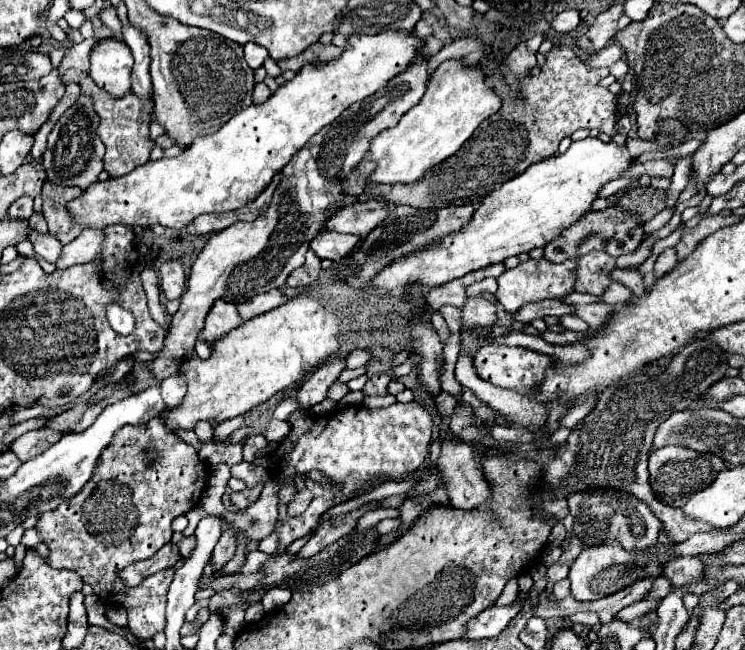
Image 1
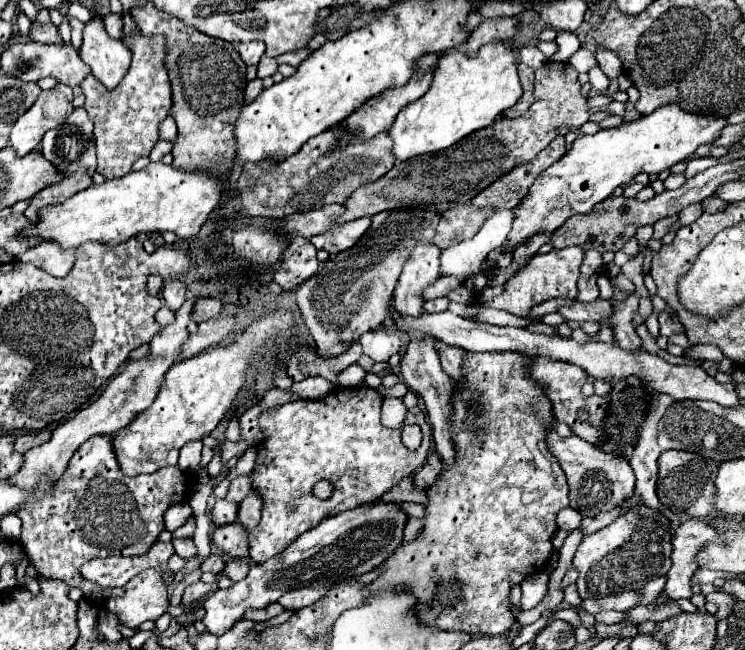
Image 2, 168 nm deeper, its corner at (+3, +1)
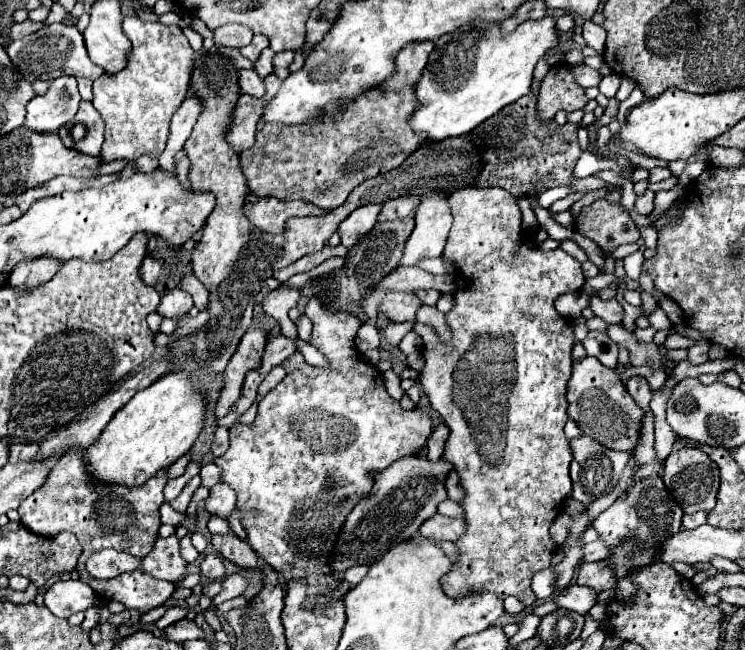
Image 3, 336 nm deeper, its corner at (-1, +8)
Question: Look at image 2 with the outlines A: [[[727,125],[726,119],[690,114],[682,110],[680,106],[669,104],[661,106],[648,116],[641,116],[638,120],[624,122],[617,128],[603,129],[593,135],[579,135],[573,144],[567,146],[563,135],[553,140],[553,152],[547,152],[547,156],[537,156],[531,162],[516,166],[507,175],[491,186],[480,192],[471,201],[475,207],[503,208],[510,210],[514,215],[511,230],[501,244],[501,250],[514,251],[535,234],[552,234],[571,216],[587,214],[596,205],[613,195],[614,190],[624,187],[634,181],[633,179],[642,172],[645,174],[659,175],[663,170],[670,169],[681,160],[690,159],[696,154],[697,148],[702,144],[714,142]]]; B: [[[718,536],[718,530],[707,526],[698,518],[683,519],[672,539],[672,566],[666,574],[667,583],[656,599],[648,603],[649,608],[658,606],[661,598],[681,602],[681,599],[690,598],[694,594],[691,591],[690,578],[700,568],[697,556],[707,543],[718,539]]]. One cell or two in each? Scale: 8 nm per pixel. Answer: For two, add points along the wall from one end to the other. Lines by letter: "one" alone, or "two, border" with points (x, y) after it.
A: two, border (568, 146), (558, 159), (545, 167), (534, 178), (525, 195), (513, 208)
B: one

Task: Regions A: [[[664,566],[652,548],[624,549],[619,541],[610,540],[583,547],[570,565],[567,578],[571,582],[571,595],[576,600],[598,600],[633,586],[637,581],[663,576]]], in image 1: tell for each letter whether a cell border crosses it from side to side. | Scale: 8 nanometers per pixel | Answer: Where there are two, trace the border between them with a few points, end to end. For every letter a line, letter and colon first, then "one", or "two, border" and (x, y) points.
A: one

